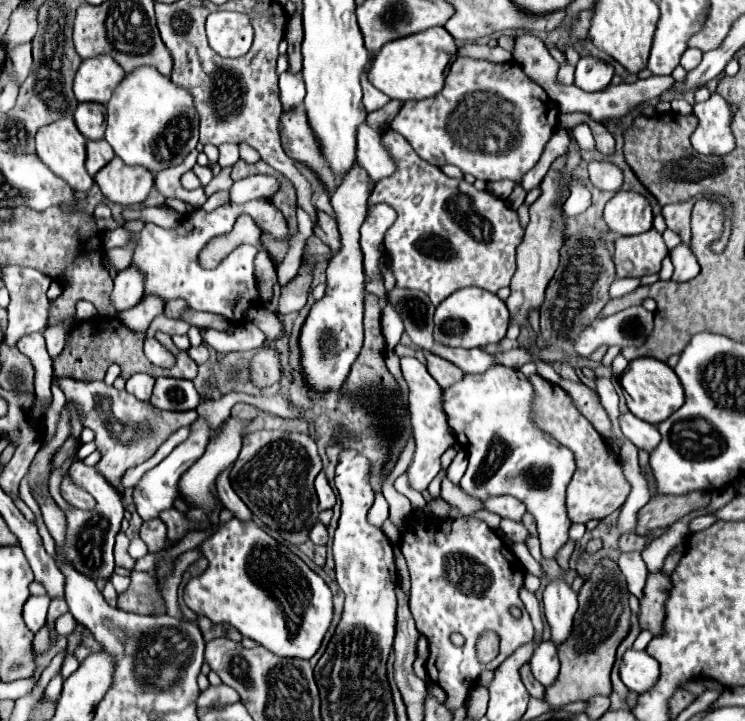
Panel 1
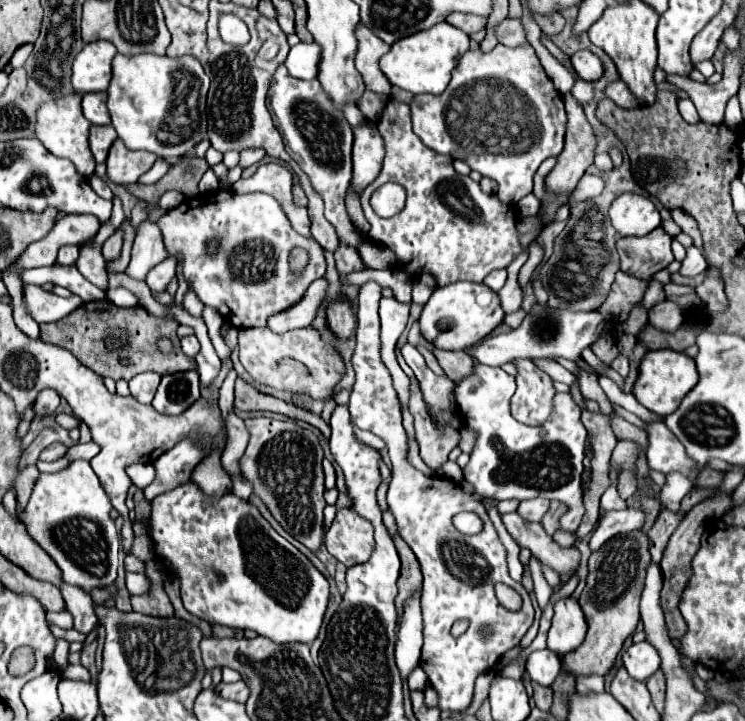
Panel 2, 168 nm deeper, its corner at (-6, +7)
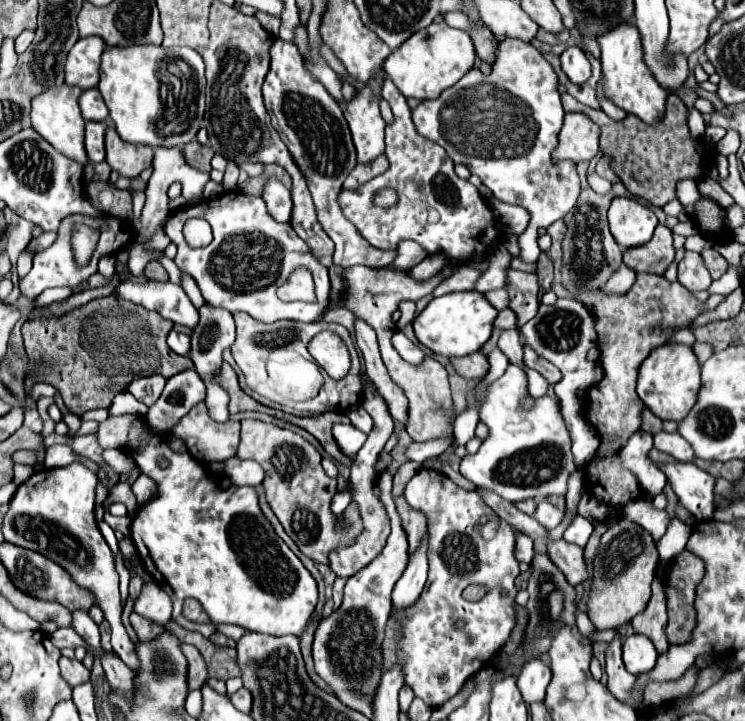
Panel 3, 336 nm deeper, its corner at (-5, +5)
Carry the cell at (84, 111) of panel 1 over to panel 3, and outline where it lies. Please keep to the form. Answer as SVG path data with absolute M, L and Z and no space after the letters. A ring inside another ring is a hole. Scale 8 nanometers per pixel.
M97 89L83 91L83 95L79 97L79 107L81 107L85 121L105 121L107 119L107 107Z

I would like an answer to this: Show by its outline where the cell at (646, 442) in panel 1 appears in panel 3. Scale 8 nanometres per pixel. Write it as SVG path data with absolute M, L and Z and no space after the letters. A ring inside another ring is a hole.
M659 463L659 469L667 475L681 505L687 507L697 521L713 519L713 485L715 477L699 469L695 463Z

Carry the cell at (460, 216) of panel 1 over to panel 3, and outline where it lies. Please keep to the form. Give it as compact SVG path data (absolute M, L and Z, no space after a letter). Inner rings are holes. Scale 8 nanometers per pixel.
M385 79L381 95L389 101L393 111L393 123L389 123L385 131L389 169L355 191L341 191L339 203L345 217L351 219L365 241L381 251L391 251L401 241L413 239L429 255L445 253L445 257L455 265L485 255L503 235L501 221L483 201L477 187L457 177L447 153L415 131L407 99L393 81ZM383 187L393 187L399 193L399 203L391 209L379 209L373 205L375 191Z

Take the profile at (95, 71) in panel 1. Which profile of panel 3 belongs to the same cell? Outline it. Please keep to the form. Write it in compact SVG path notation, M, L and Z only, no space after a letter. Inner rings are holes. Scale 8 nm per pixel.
M93 37L79 39L73 49L67 55L65 63L65 83L85 89L93 89L99 85L99 67L101 67L101 55L107 49L107 45Z

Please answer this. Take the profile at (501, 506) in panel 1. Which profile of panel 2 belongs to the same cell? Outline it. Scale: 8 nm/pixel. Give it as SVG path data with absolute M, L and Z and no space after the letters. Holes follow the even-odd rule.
M530 499L530 501L522 501L518 507L518 513L522 513L522 517L526 521L542 521L542 517L548 513L550 501L546 499Z

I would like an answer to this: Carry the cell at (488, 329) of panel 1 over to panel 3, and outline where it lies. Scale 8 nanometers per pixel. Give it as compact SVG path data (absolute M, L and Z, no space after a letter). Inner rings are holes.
M455 291L435 297L415 319L413 329L419 343L445 357L463 357L479 351L491 337L497 309L479 291Z

